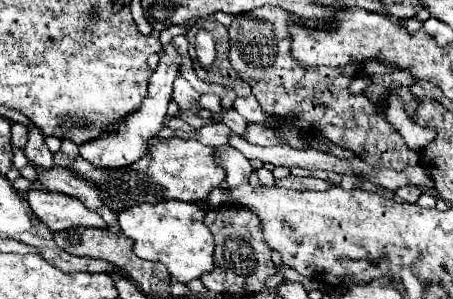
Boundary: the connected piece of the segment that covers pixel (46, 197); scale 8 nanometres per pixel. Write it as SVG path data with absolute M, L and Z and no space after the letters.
M35 189L27 193L27 203L33 209L35 215L39 215L39 221L43 221L51 231L63 231L69 227L101 227L105 229L105 221L89 211L79 199L55 193L55 191L45 191L45 189Z

